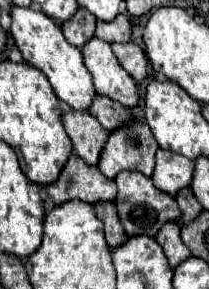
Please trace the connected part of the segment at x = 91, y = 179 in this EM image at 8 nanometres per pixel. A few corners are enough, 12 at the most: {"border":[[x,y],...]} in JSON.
{"border":[[70,156],[46,186],[56,206],[68,200],[114,202],[116,182]]}

